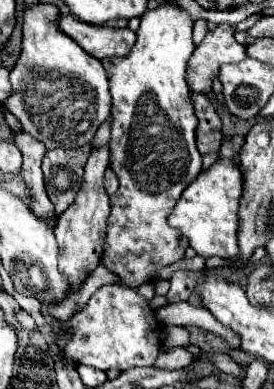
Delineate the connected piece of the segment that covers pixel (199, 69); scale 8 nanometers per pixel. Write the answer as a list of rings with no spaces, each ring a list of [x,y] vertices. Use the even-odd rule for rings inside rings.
[[[221,23],[209,31],[201,45],[193,51],[187,67],[187,83],[191,91],[207,93],[211,89],[211,79],[219,73],[221,65],[237,63],[247,57],[245,45],[239,45],[233,35],[233,25]]]

